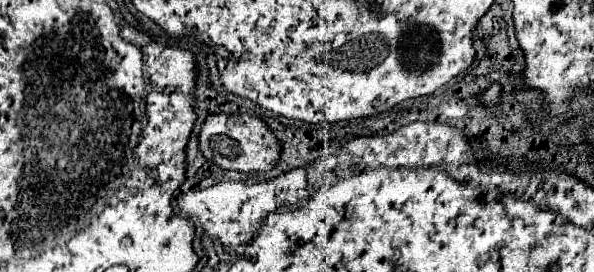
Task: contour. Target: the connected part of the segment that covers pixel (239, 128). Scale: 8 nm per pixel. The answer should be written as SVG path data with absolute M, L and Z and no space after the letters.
M248 113L208 115L200 131L200 151L208 161L232 171L270 171L280 159L282 145L270 127Z

